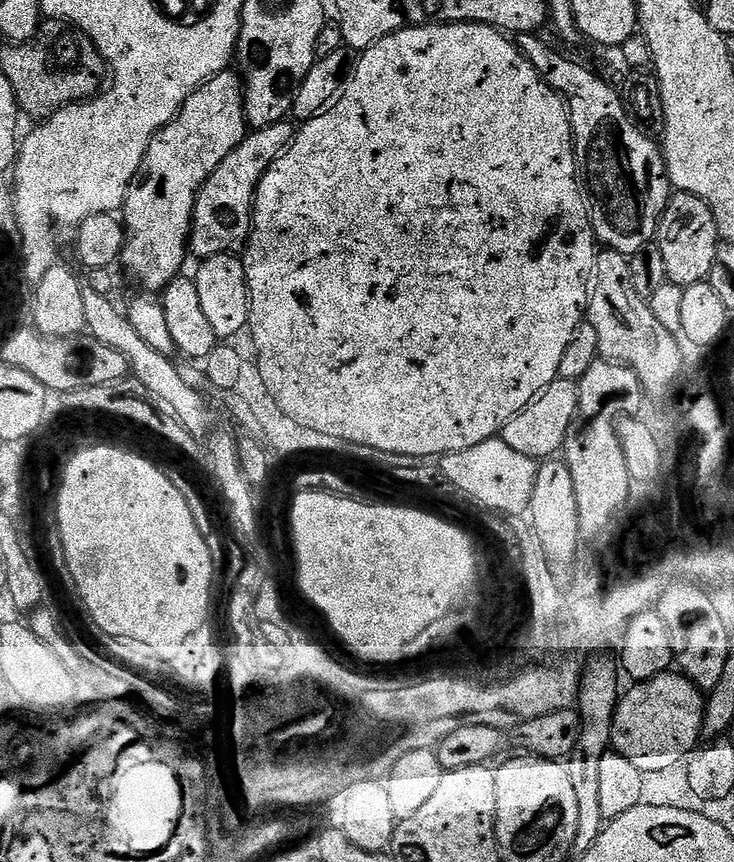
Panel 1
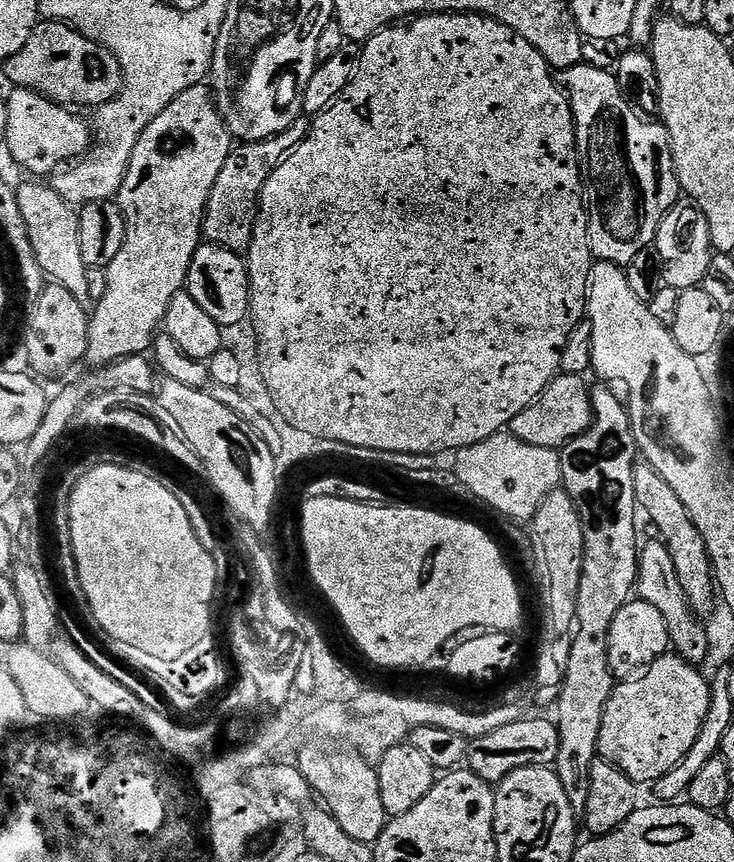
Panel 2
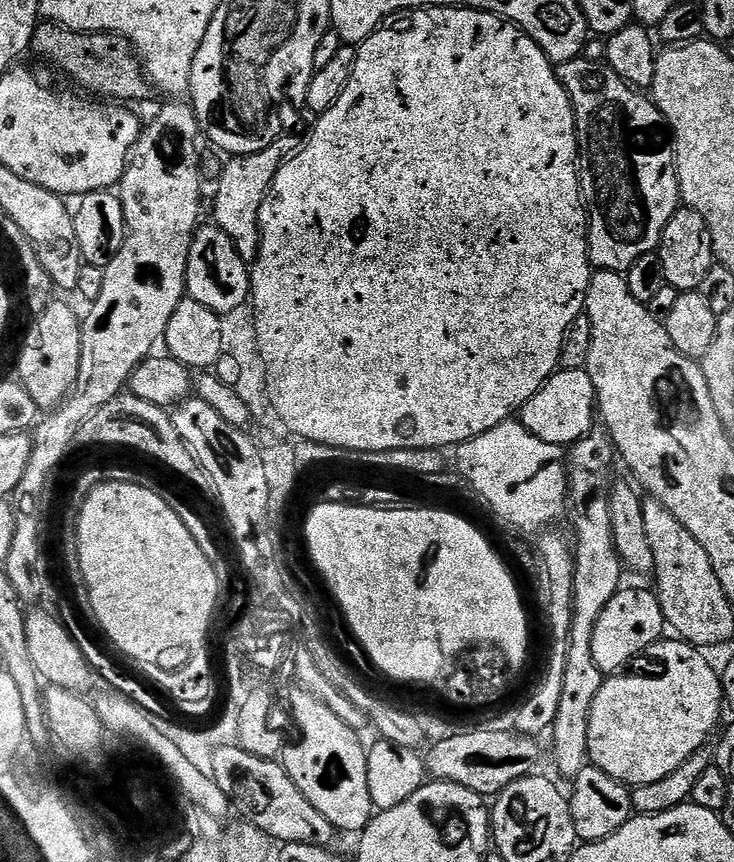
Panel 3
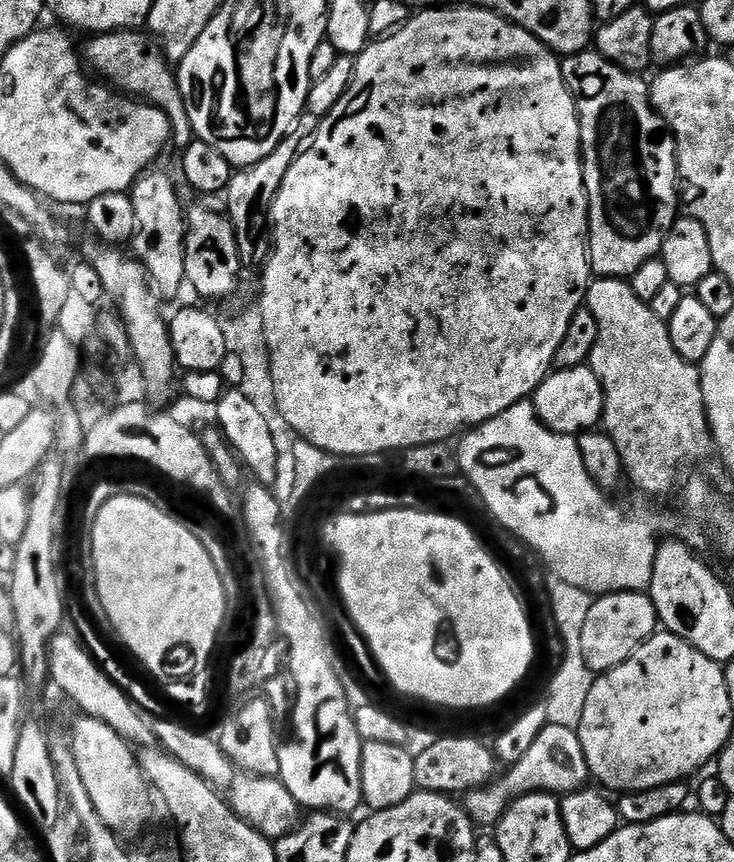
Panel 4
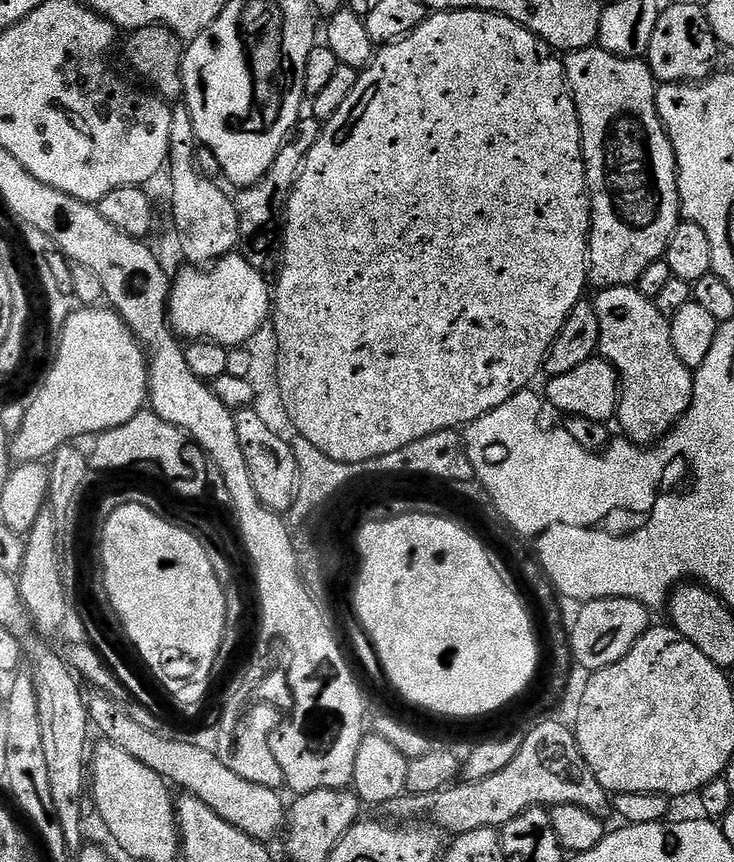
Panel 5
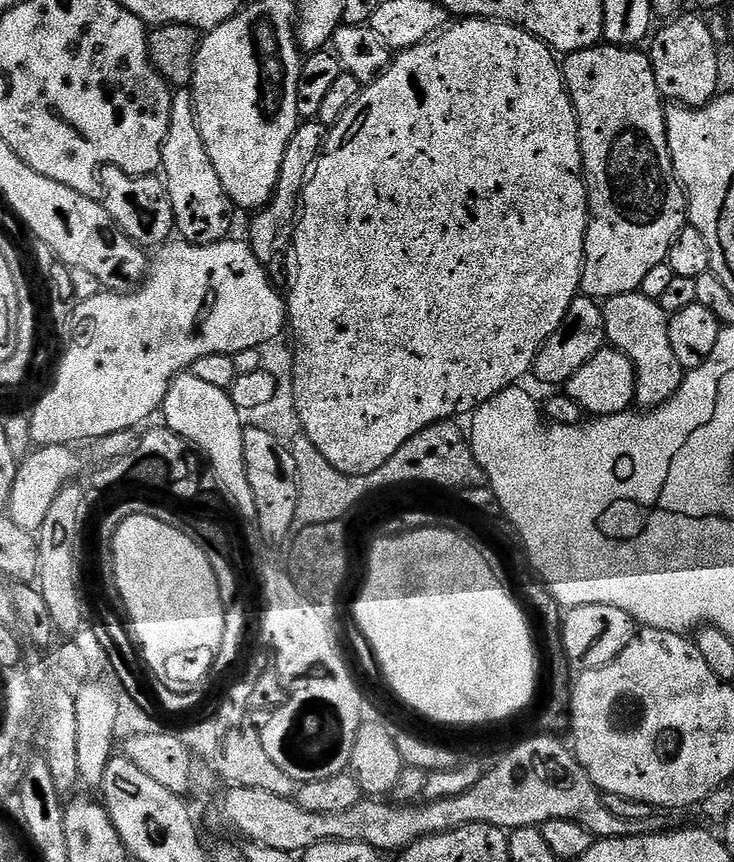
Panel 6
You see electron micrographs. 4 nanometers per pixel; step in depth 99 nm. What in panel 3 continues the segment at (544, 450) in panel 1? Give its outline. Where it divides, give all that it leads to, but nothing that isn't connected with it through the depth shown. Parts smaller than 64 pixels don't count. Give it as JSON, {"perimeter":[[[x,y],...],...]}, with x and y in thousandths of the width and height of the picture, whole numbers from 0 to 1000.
{"perimeter":[[[768,427],[753,432],[711,474],[711,491],[738,513],[753,517],[786,515],[808,500],[807,486],[815,483],[809,443],[796,427]]]}

